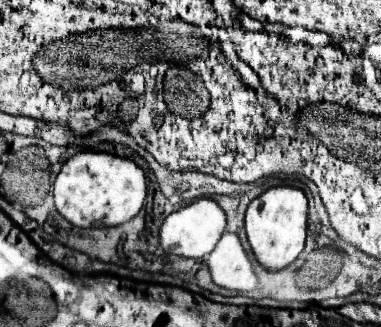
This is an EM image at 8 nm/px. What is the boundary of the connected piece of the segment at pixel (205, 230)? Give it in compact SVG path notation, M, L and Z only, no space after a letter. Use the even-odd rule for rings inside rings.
M200 198L192 202L190 206L184 206L172 214L168 214L158 230L158 240L164 252L184 258L206 258L208 252L212 252L212 246L216 246L216 240L224 234L226 228L226 216L222 208L208 198Z

